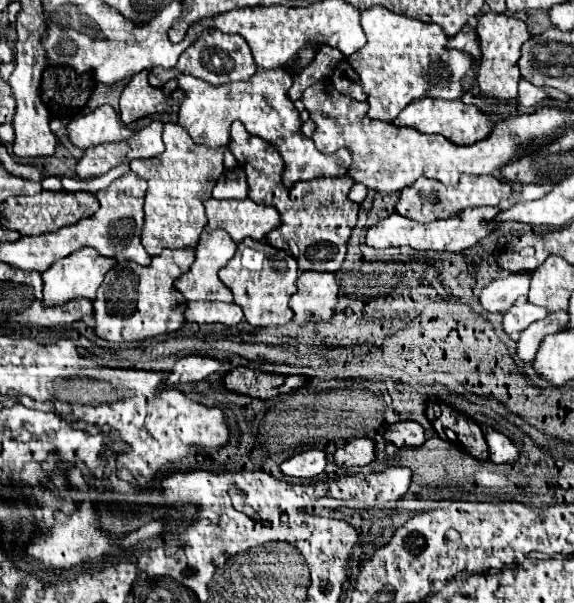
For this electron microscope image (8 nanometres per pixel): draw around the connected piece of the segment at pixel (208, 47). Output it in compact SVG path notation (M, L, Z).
M208 29L180 55L174 69L154 67L150 71L150 85L162 87L166 81L176 79L180 75L194 75L198 79L204 79L210 85L224 85L224 83L234 83L234 81L246 81L248 77L254 75L256 69L258 65L254 63L254 57L246 39L242 39L240 35L220 33L218 29Z

